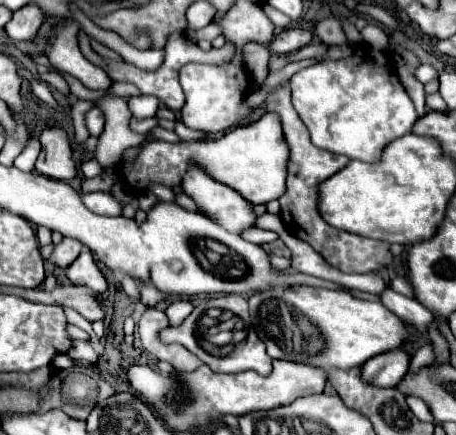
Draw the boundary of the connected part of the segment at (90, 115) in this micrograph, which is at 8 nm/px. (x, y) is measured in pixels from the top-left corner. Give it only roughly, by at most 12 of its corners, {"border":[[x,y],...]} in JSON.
{"border":[[98,107],[86,113],[91,136],[102,133],[105,119]]}

